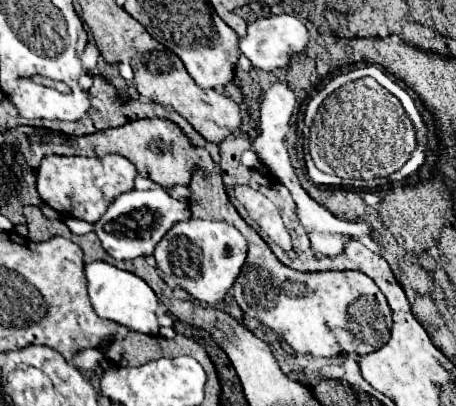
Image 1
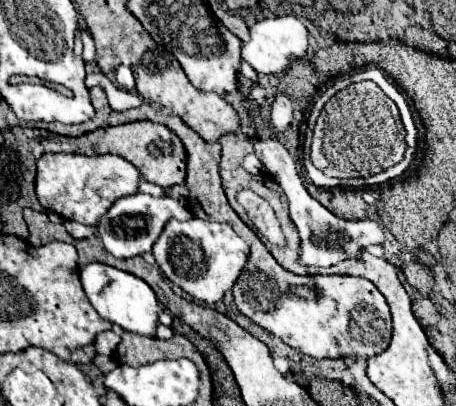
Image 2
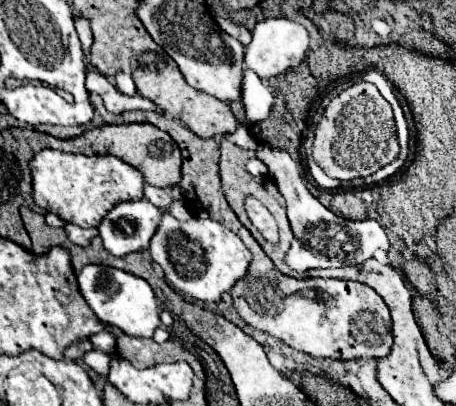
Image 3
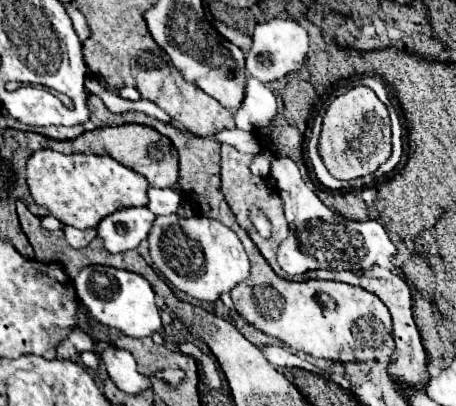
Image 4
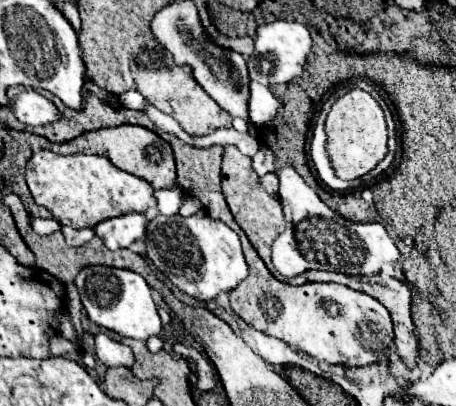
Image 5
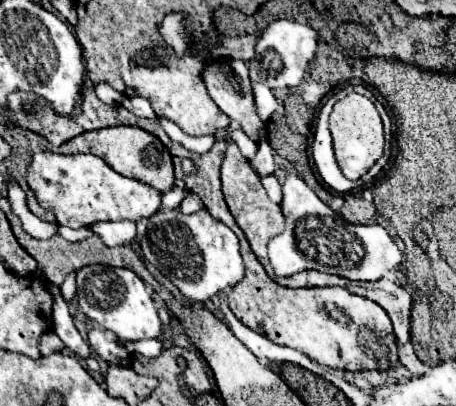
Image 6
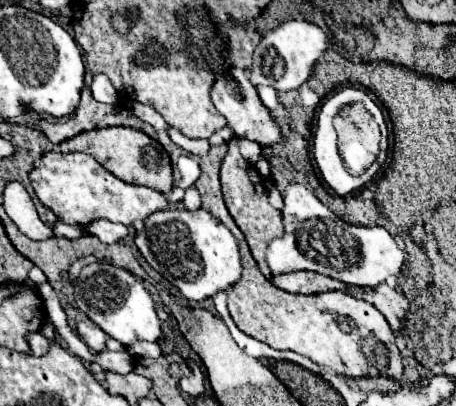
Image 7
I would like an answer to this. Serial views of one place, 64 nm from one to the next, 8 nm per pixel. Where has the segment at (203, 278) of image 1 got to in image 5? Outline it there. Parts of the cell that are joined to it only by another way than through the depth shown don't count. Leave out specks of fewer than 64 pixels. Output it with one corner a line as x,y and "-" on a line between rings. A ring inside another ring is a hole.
204,210
190,218
180,214
158,214
152,218
146,228
146,254
178,290
200,302
214,300
220,292
234,290
248,276
248,264
238,234
224,222
212,220

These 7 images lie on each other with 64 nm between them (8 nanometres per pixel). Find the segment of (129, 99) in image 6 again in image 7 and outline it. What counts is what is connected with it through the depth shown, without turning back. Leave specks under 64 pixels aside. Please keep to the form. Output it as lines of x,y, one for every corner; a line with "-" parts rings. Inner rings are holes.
134,102
130,110
132,110
140,120
148,122
150,126
154,126
156,130
160,130
160,132
168,132
170,126
164,122
164,118
162,118
152,106
146,106
146,104
140,104
140,102

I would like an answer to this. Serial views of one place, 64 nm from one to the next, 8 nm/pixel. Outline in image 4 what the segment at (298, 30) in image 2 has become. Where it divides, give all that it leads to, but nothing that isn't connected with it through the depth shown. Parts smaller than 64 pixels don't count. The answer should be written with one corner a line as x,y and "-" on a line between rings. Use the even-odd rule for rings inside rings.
274,18
270,22
258,24
252,38
254,38
252,50
246,52
246,70
256,80
260,80
260,82
280,80
280,78
284,78
292,72
298,72
302,68
310,38
308,38
308,32
296,20

